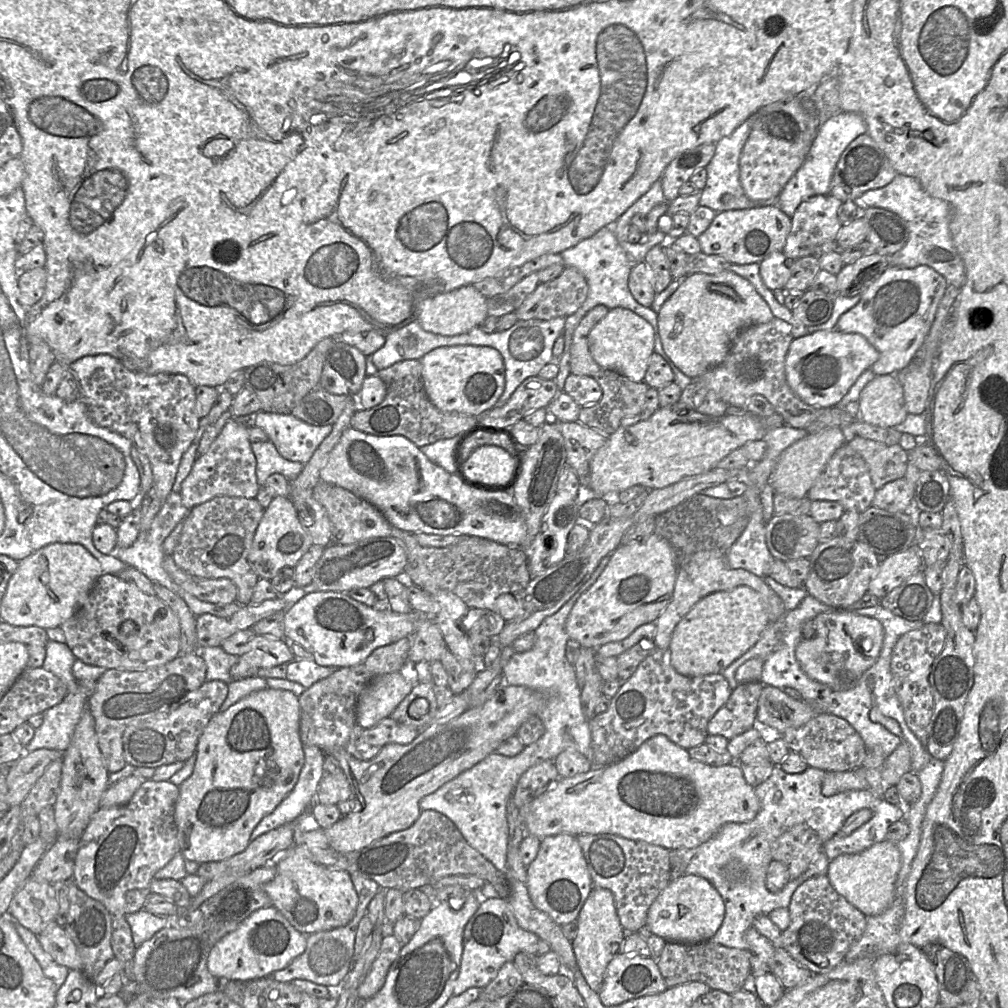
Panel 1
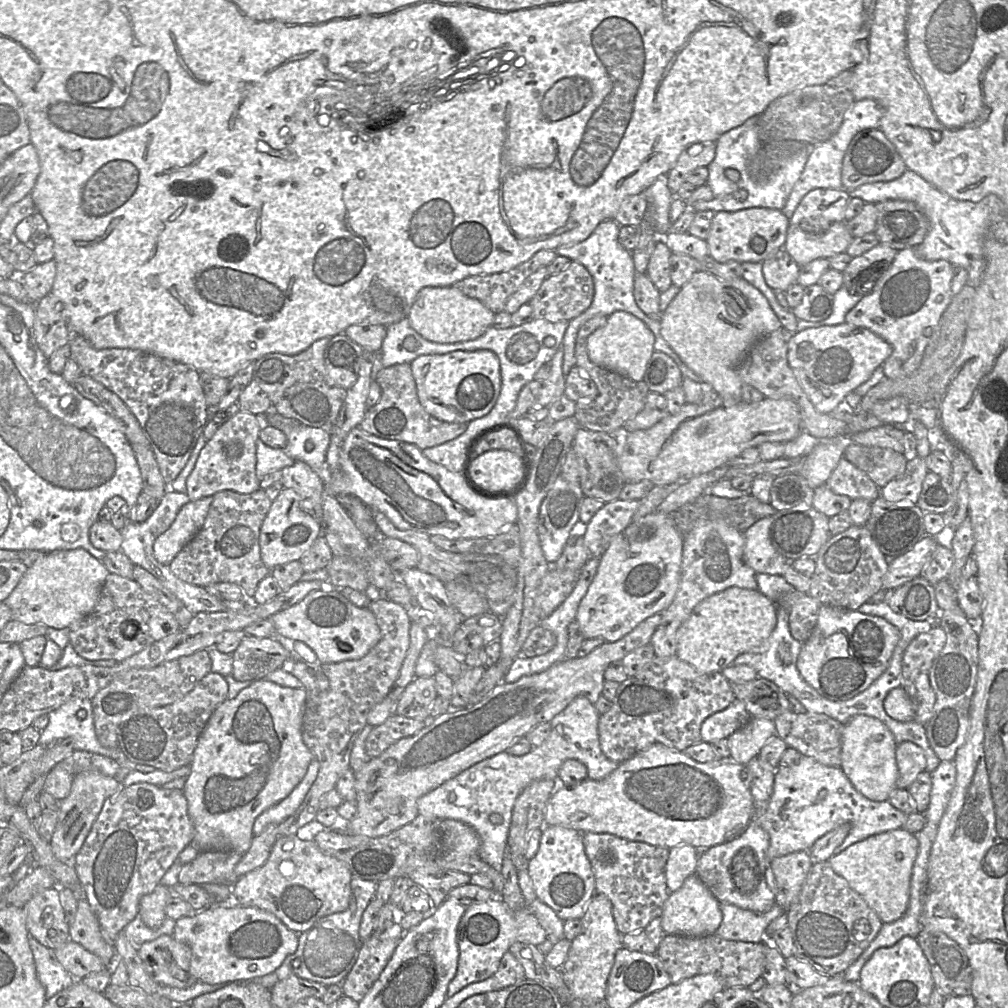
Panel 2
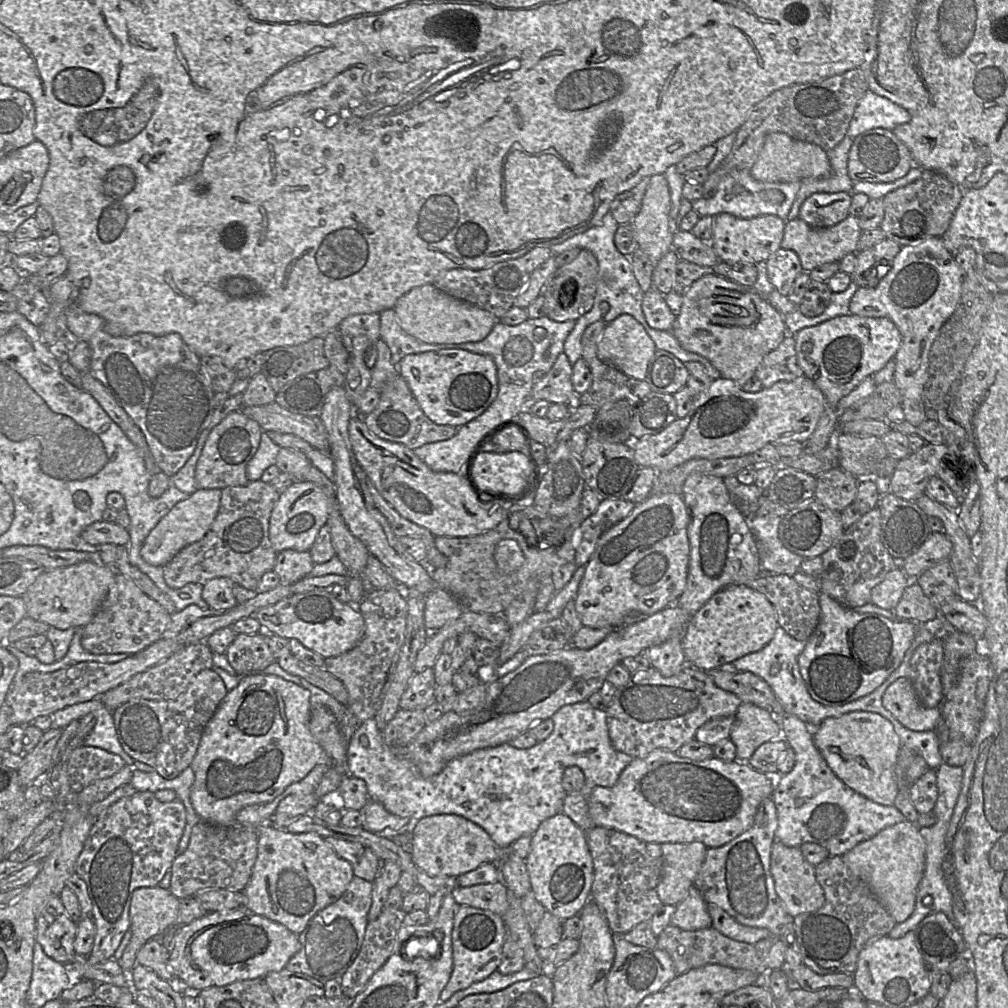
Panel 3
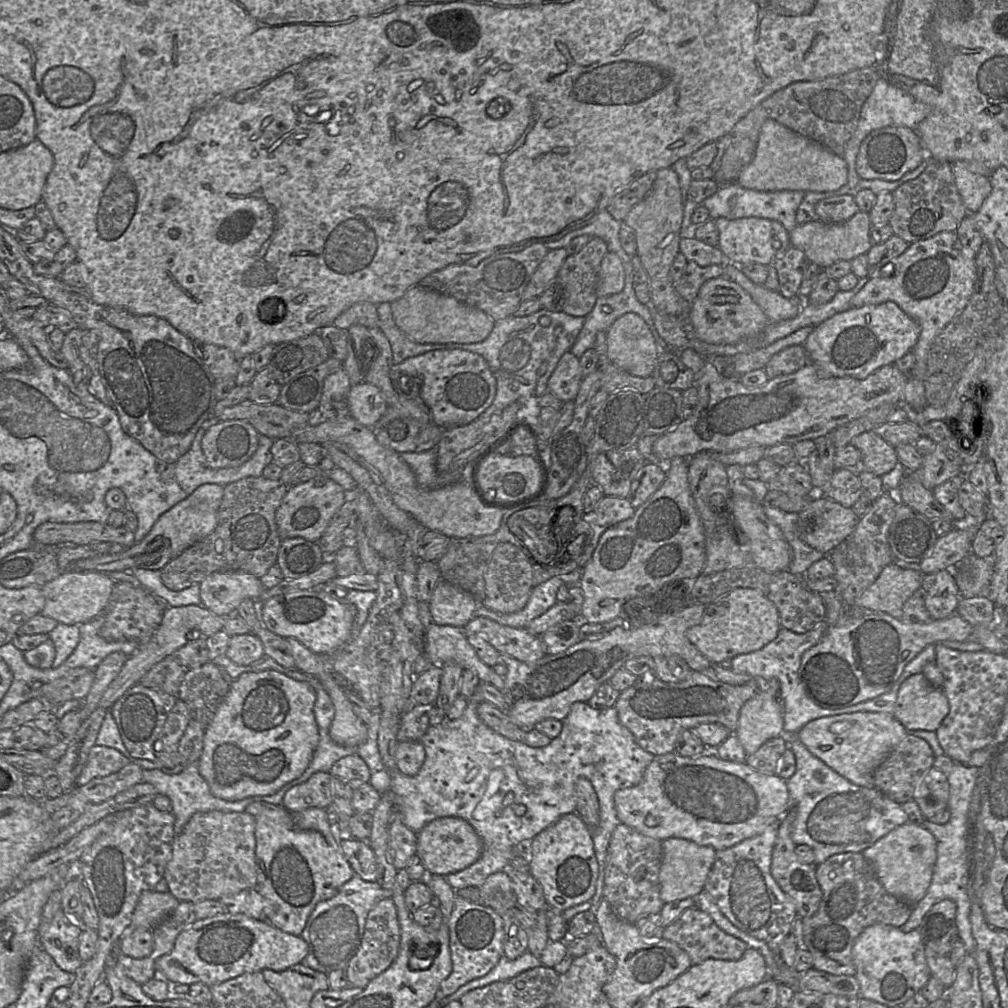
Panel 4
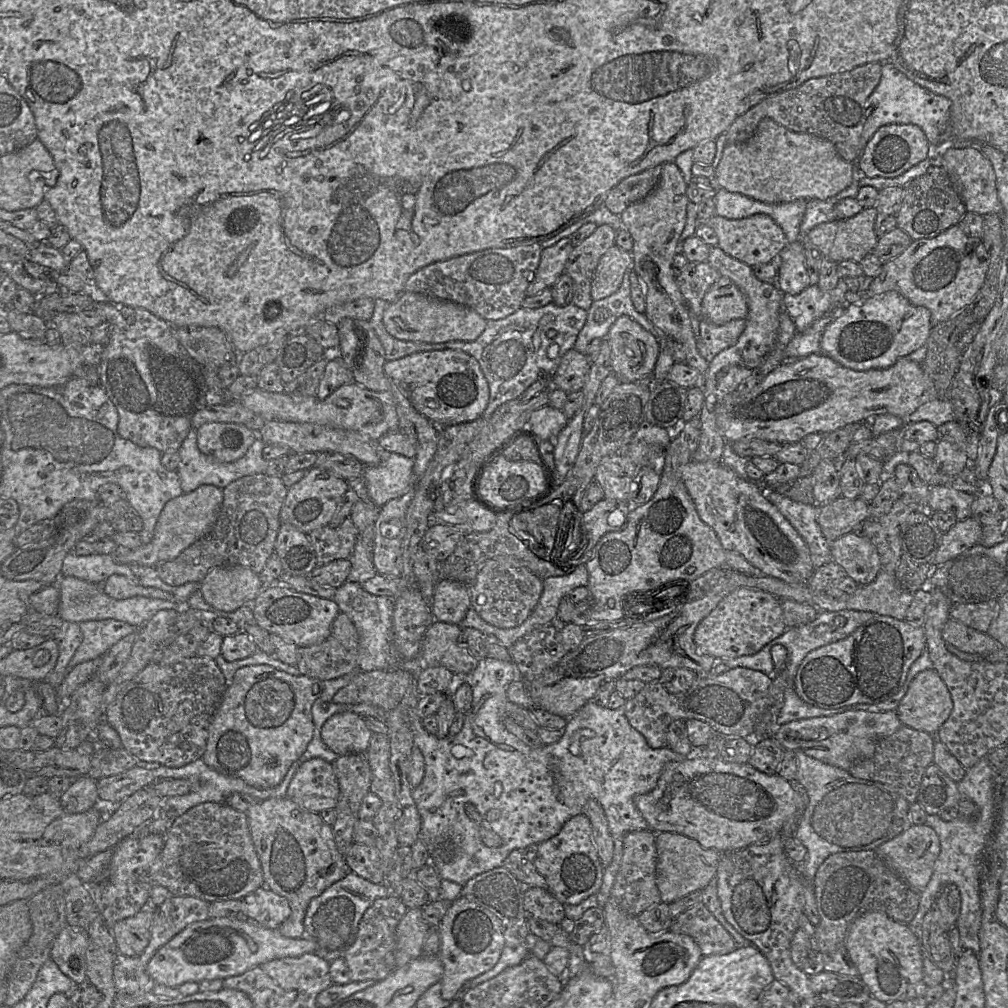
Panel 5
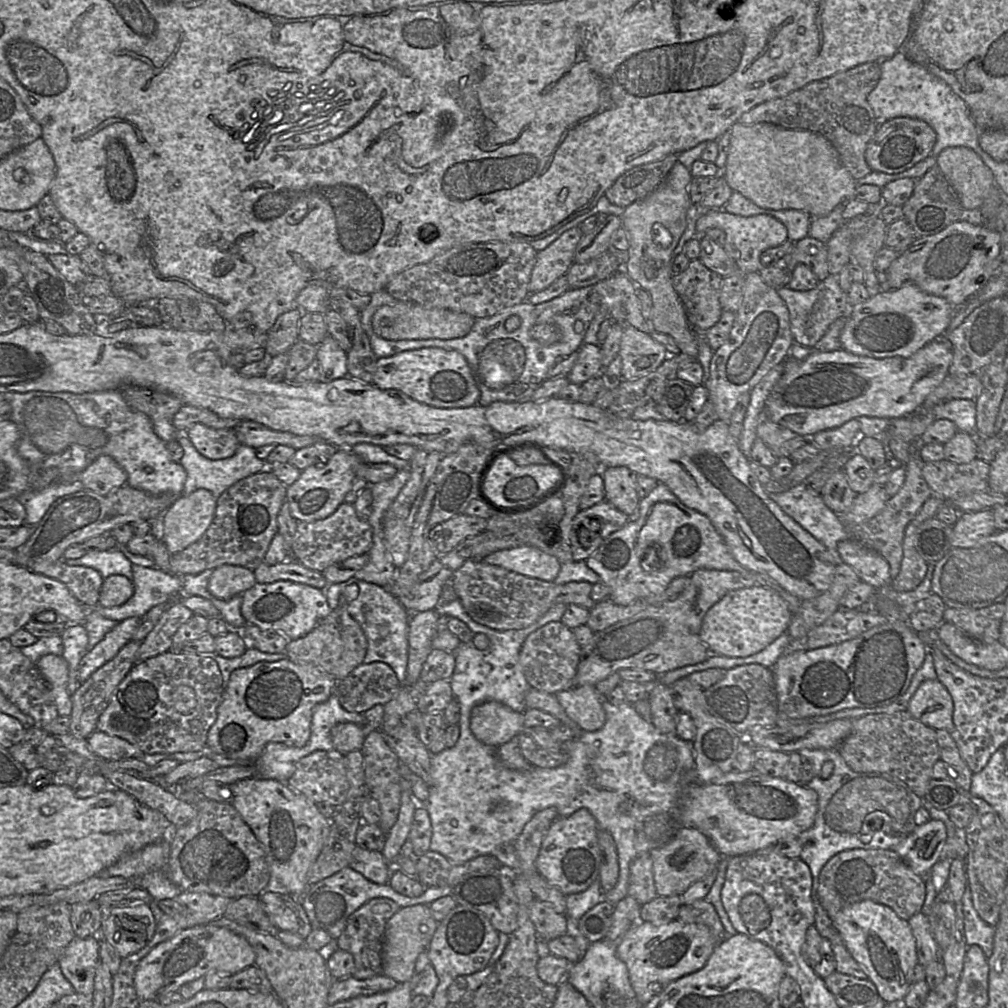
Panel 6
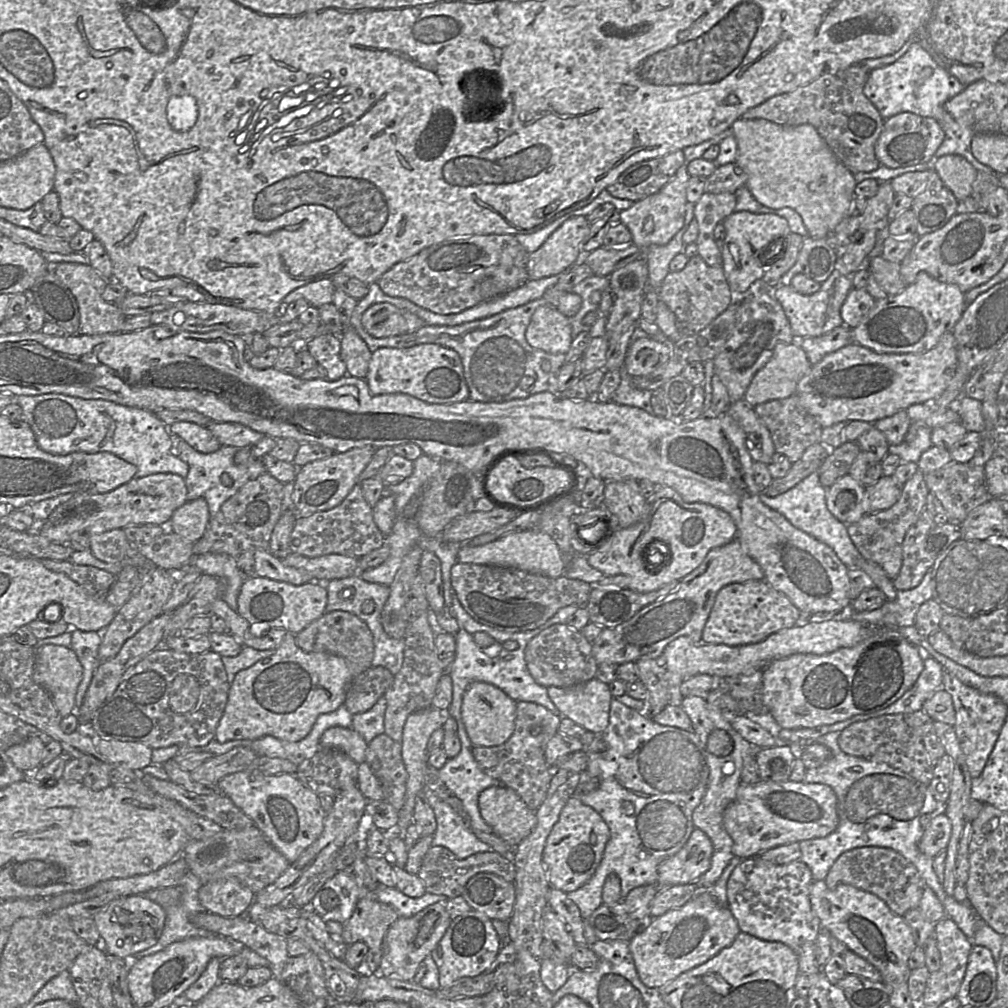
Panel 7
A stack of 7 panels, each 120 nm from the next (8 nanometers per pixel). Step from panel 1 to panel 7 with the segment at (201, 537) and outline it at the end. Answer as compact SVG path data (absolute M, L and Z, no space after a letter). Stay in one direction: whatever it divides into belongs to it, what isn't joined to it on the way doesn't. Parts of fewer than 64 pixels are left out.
M267 472L247 482L235 495L222 504L214 517L210 517L204 535L193 544L193 556L207 553L228 554L236 560L238 568L244 574L253 575L254 554L257 550L269 550L273 529L282 515L283 486L283 483Z

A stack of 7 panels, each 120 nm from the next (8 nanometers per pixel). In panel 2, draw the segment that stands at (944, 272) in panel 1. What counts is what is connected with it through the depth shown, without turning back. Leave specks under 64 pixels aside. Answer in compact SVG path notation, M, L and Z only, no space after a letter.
M908 169L899 178L863 184L849 193L851 197L860 198L865 203L899 199L917 204L928 217L930 229L923 242L914 248L916 254L925 260L946 260L953 268L964 268L968 272L967 284L975 288L981 283L986 268L984 238L994 222L994 216L1004 212L1004 206L998 196L990 194L979 202L953 199Z

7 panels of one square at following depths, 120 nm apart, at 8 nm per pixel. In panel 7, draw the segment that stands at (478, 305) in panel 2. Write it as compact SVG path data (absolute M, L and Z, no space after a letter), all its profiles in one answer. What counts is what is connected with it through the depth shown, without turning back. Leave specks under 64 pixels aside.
M385 302L370 306L363 313L361 324L375 338L409 334L426 326L415 314Z

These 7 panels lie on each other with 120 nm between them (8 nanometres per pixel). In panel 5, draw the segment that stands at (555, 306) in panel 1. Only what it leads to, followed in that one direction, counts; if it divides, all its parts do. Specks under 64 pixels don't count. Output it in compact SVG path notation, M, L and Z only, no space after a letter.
M610 225L597 226L595 231L575 246L566 262L565 273L574 282L572 303L589 310L593 299L591 283L600 258L615 244L617 231Z

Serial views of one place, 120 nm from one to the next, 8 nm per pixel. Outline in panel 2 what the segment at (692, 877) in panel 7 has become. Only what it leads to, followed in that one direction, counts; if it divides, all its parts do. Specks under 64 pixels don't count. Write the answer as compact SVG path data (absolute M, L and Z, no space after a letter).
M690 845L669 849L665 867L666 885L669 893L678 890L684 880L696 872L700 850Z

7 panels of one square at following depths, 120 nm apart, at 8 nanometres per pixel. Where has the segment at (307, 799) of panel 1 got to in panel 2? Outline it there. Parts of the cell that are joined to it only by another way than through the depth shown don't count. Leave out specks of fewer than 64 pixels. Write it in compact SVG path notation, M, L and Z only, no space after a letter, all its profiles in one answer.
M313 759L303 779L292 792L283 800L262 812L254 821L253 836L259 835L267 826L278 825L291 816L303 802L307 792L315 781L319 772L319 762Z

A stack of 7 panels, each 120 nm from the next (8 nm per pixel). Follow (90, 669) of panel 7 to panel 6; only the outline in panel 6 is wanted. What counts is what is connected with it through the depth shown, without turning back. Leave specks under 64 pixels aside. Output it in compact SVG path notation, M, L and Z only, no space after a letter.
M67 624L61 633L63 642L62 657L67 661L69 667L67 690L72 695L82 684L78 677L78 668L81 659L88 651L88 634L82 624Z

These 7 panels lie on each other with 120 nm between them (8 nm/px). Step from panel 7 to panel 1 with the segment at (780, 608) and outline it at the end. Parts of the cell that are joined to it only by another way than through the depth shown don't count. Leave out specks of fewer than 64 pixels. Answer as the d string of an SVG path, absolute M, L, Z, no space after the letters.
M741 585L710 593L676 625L669 646L671 664L687 677L722 673L758 642L769 623L766 600L751 587Z

